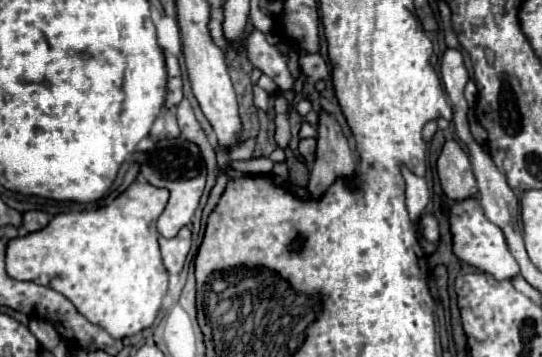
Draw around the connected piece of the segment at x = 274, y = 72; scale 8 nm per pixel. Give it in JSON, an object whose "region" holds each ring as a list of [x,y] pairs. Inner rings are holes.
{"region":[[[253,29],[251,37],[247,37],[247,55],[249,61],[269,75],[282,91],[289,91],[294,86],[294,79],[288,70],[287,55],[281,53],[279,45],[267,41],[265,33]]]}

